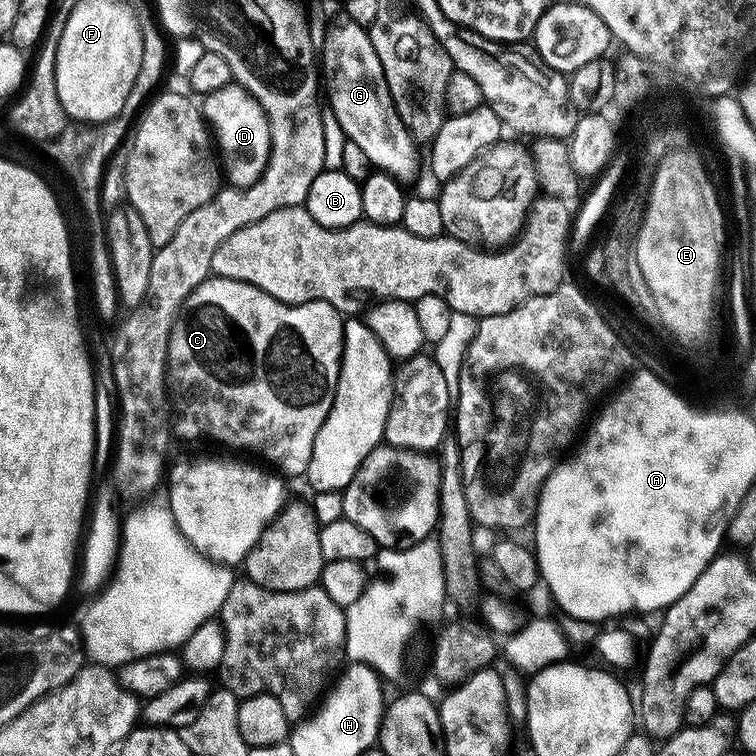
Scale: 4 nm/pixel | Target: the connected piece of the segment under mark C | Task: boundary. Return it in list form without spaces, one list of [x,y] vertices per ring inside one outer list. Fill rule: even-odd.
[[[212,276],[200,283],[186,298],[179,316],[172,324],[172,333],[168,336],[168,375],[170,400],[174,412],[180,417],[174,420],[174,432],[184,440],[196,440],[199,436],[209,436],[228,448],[245,448],[248,452],[257,452],[264,460],[273,464],[277,473],[288,476],[303,477],[310,466],[310,458],[314,454],[314,438],[318,438],[318,430],[322,430],[322,422],[326,422],[326,414],[330,414],[330,406],[334,402],[336,383],[340,377],[340,355],[344,352],[344,322],[340,316],[341,309],[325,300],[315,300],[305,304],[284,304],[275,300],[270,294],[258,290],[258,286],[250,286],[246,282],[238,282],[230,278]]]

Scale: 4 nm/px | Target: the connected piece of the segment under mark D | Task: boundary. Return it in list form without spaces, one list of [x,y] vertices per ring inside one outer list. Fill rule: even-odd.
[[[233,82],[203,97],[201,112],[214,129],[227,181],[233,187],[248,188],[260,179],[271,152],[268,118],[261,104],[247,90]]]

